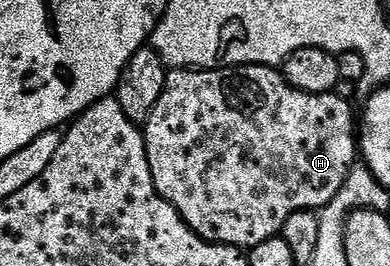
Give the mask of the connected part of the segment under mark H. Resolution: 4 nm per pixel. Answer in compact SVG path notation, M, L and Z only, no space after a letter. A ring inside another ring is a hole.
M242 64L235 68L211 68L198 70L195 68L178 68L170 71L165 78L165 89L155 102L155 110L151 110L149 119L143 125L145 133L145 149L147 162L151 166L151 178L155 182L155 190L187 222L195 234L213 244L230 244L233 248L248 250L259 246L259 242L267 242L267 238L281 235L281 227L296 212L320 210L339 194L339 186L347 182L347 174L354 171L359 160L359 128L355 123L355 112L336 91L323 94L307 94L298 88L292 88L284 75L276 67L267 64Z

